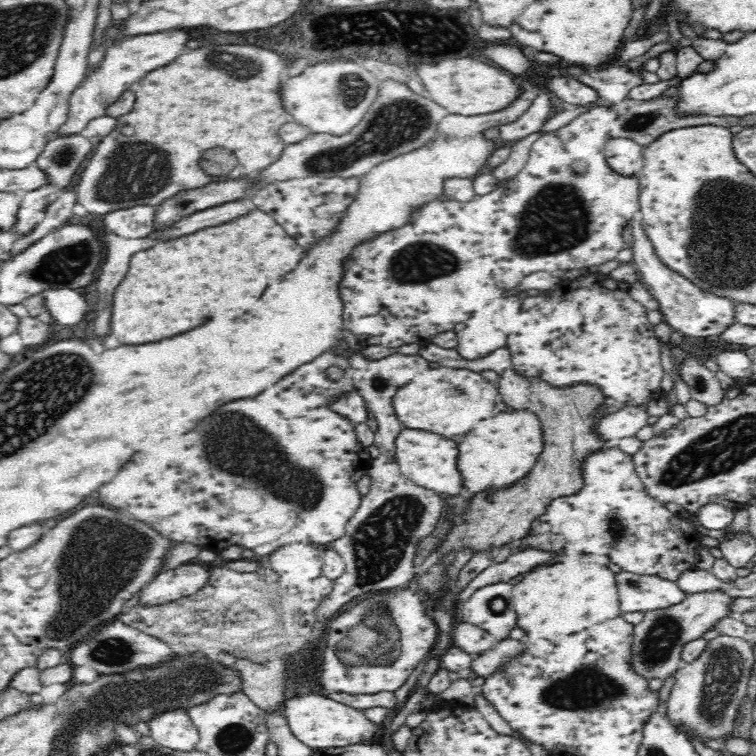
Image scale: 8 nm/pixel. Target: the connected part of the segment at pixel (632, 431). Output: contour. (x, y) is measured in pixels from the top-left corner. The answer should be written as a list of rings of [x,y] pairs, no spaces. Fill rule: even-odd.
[[[626,406],[618,414],[602,416],[596,430],[606,440],[606,448],[600,452],[610,452],[610,448],[618,448],[620,440],[616,438],[634,437],[635,434],[648,425],[647,406]]]

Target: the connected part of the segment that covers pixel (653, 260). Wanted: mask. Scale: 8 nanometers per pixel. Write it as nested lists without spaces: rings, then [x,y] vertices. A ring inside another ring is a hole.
[[[634,224],[632,226],[632,256],[640,281],[642,281],[650,294],[659,302],[659,310],[663,314],[664,320],[673,330],[678,330],[686,336],[692,338],[706,338],[714,334],[723,333],[732,323],[734,323],[734,301],[720,296],[715,296],[710,292],[701,290],[698,285],[682,276],[682,273],[664,264],[664,261],[656,254],[656,249],[652,241],[644,231],[644,225]]]

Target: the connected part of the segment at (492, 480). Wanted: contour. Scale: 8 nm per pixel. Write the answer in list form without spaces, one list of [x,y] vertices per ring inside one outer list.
[[[513,409],[499,412],[489,419],[482,420],[474,428],[472,436],[462,442],[460,462],[462,474],[466,476],[466,488],[470,495],[484,488],[504,488],[520,478],[524,478],[538,462],[544,450],[544,426],[541,418],[530,409]]]

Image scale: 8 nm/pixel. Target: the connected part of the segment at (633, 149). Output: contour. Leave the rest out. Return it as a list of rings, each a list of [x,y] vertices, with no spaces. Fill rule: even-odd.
[[[614,138],[606,144],[606,159],[610,167],[623,176],[642,172],[645,166],[643,154],[643,148],[628,138]]]

